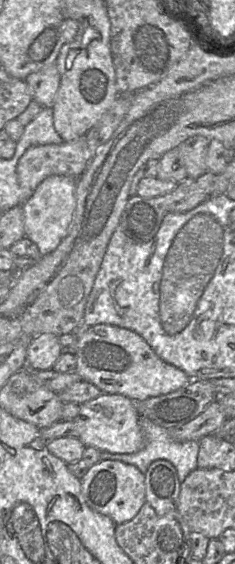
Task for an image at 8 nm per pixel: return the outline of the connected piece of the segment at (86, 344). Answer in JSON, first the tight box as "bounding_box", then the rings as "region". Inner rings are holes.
{"bounding_box":[76,324,191,401],"region":[[[97,324],[79,329],[76,356],[76,372],[82,380],[94,384],[102,393],[122,394],[134,401],[173,392],[191,381],[183,370],[161,359],[139,334],[116,325]]]}

